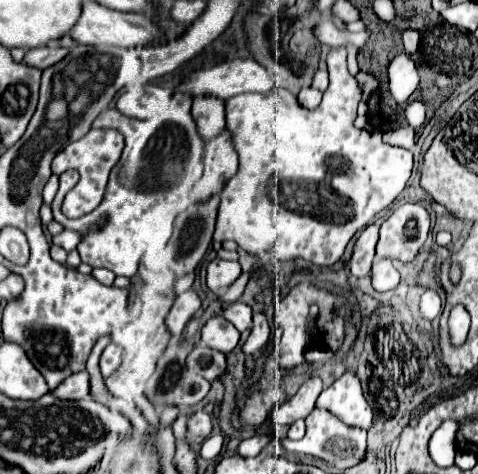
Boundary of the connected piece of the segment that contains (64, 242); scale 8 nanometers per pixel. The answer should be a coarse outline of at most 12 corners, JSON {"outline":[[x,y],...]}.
{"outline":[[68,229],[54,235],[52,243],[72,251],[80,235]]}

